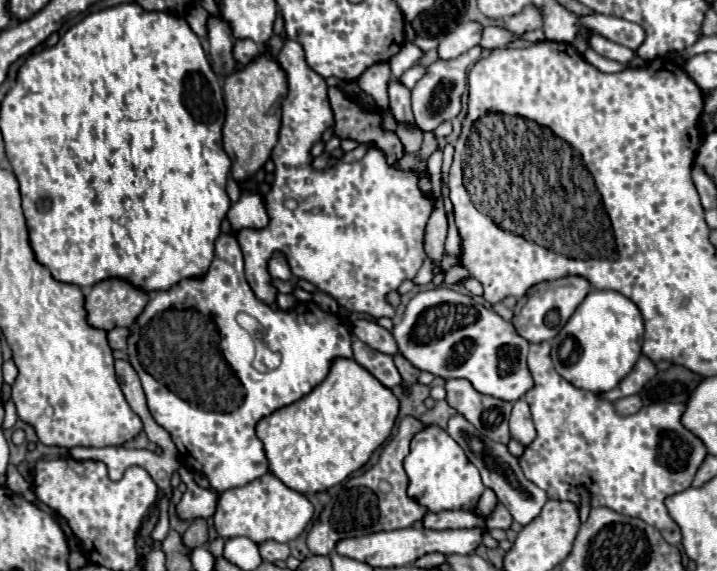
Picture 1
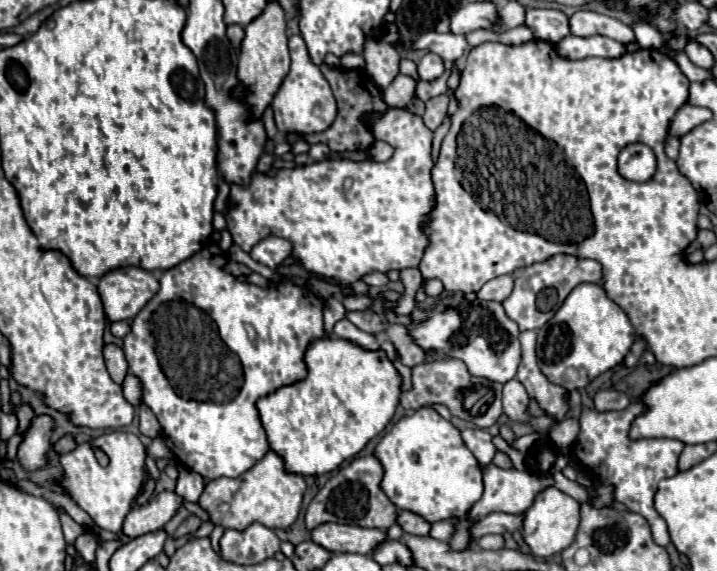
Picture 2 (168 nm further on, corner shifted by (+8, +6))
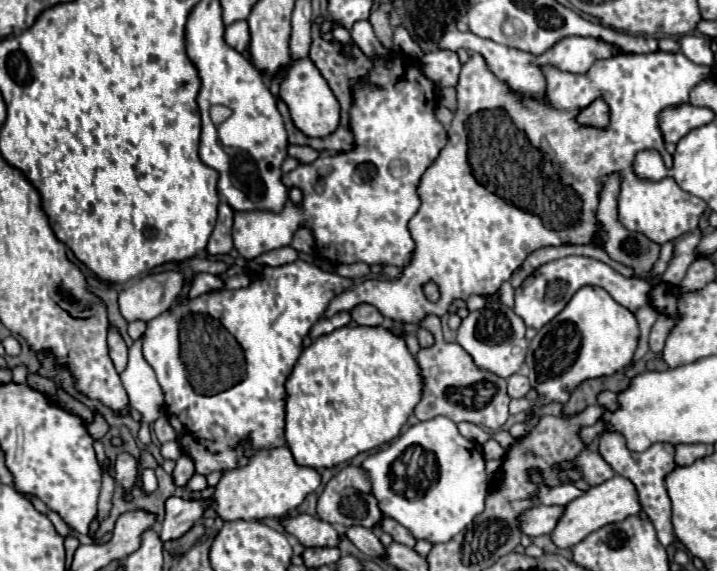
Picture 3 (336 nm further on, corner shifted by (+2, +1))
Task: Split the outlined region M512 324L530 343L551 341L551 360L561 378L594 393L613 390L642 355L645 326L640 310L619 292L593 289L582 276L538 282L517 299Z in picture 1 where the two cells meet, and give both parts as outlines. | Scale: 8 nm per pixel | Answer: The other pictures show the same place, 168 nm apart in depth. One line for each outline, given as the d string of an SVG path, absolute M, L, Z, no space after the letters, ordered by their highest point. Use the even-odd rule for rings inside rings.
M563 276L556 280L538 282L529 288L525 297L517 299L512 324L516 332L530 343L552 341L592 289L590 282L582 276Z
M592 289L551 341L551 360L561 378L594 393L613 390L642 355L645 326L640 310L619 292Z

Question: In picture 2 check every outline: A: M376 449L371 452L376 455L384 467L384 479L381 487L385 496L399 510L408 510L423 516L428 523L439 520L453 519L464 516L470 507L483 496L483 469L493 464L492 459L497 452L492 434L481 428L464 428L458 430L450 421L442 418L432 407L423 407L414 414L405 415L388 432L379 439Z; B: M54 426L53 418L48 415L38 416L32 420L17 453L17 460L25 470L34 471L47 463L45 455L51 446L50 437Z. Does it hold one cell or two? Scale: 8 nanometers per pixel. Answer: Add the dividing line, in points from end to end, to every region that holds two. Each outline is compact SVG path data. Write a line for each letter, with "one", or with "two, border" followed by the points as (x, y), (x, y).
A: two, border (459, 431), (459, 436), (463, 443), (482, 469)
B: one

